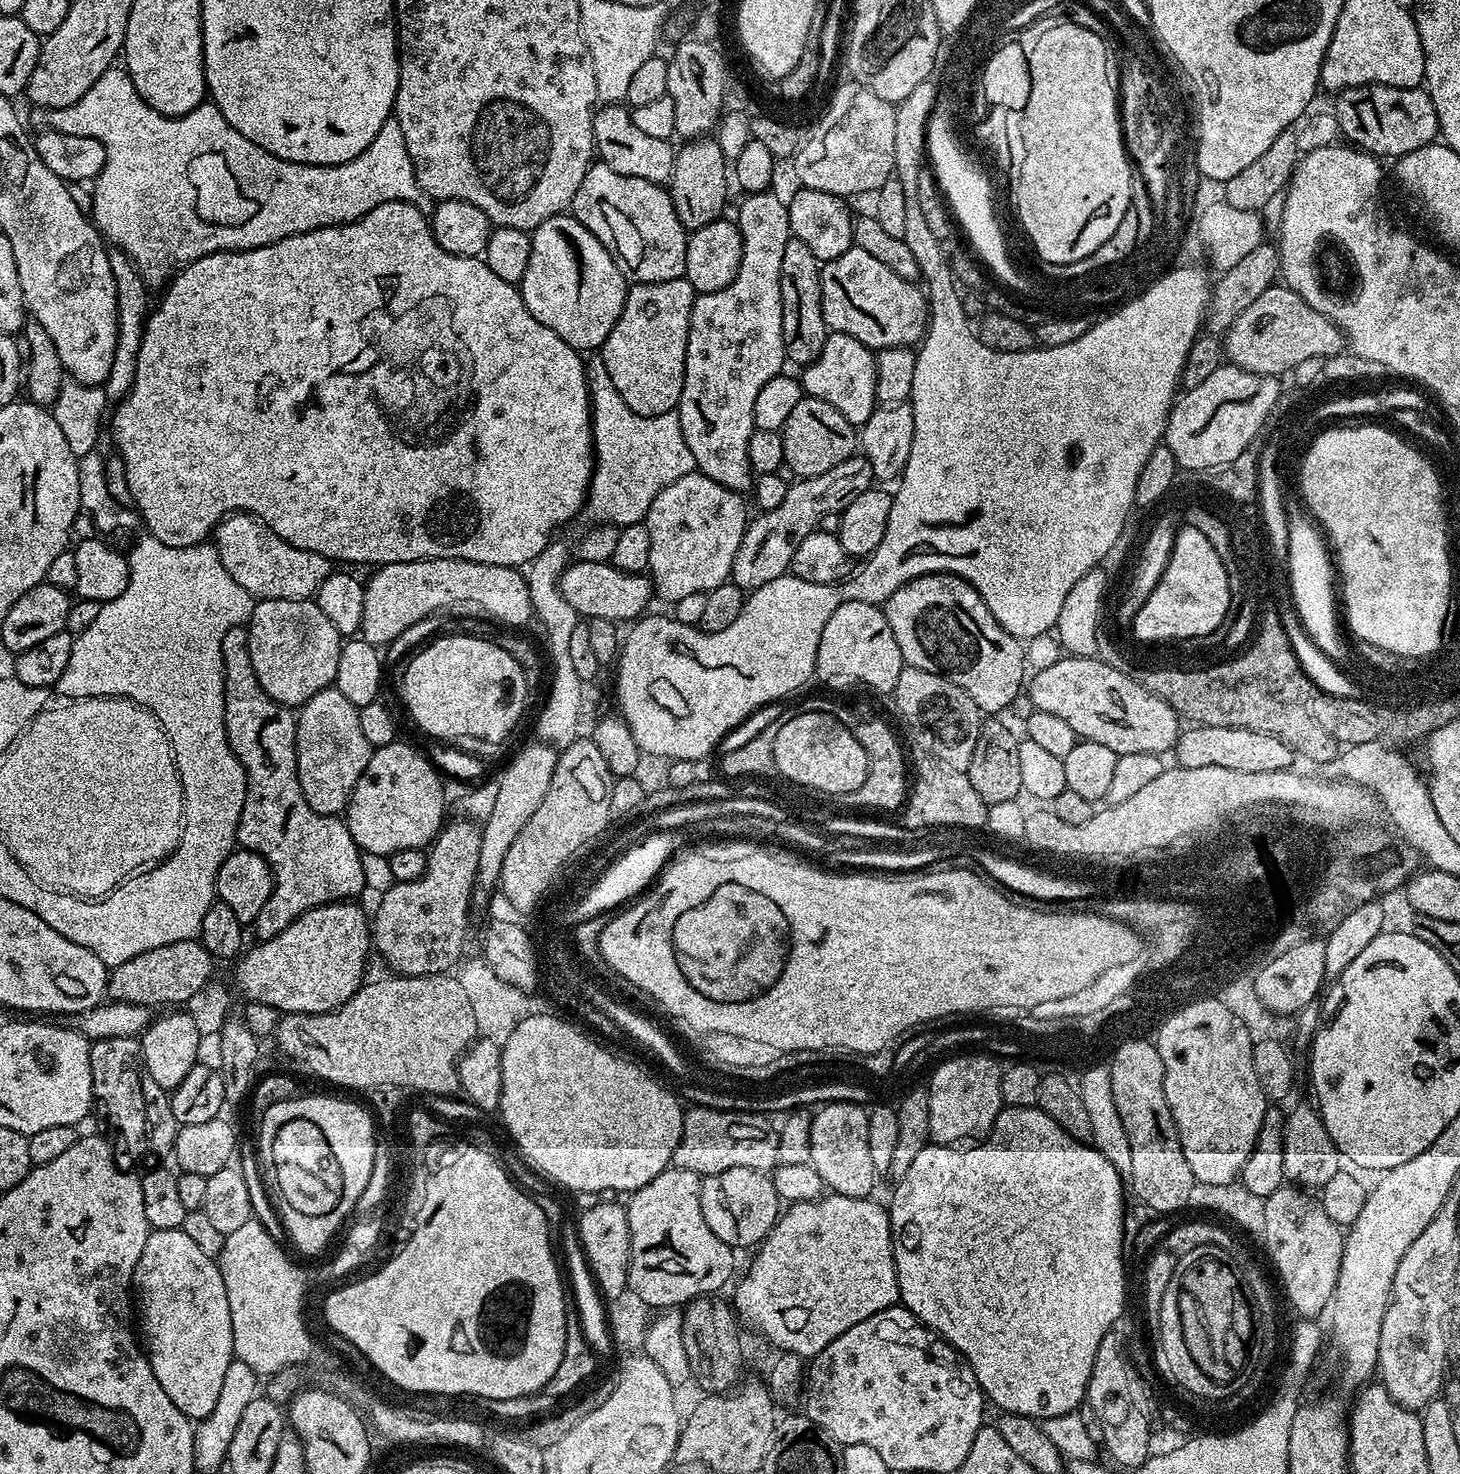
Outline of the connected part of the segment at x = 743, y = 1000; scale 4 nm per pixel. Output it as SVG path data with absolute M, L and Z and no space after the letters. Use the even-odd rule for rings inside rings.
M726 880L726 882L720 882L706 898L702 898L702 900L698 900L696 904L690 904L690 906L686 906L674 920L672 920L672 926L670 926L670 944L674 944L676 946L676 952L678 952L678 974L682 976L682 980L698 994L698 996L702 996L706 1002L710 1002L710 1004L722 1004L722 1006L744 1006L746 1008L746 1004L756 1004L756 1002L760 1002L760 1004L770 1004L770 1002L786 1002L788 1004L788 994L784 994L786 990L782 990L782 994L776 994L776 988L778 988L778 984L782 982L782 978L784 978L784 974L786 974L786 970L788 970L788 966L792 964L792 954L794 954L794 932L792 932L792 920L788 918L788 914L786 914L786 910L782 908L782 904L776 900L776 898L772 898L770 894L766 894L766 892L762 892L762 890L758 890L758 888L752 888L750 884L740 884L740 882L734 882L734 880Z

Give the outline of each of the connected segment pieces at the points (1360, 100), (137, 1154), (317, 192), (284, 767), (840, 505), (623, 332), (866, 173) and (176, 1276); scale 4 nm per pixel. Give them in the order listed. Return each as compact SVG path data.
M1363 84L1357 88L1345 88L1335 97L1335 100L1334 111L1337 126L1343 139L1348 139L1345 141L1349 145L1370 152L1377 158L1405 156L1422 146L1433 143L1440 136L1440 123L1438 122L1438 114L1434 110L1434 102L1429 98L1423 87L1399 88L1398 86L1386 86L1385 84Z
M137 1037L91 1041L90 1074L94 1112L100 1115L101 1122L108 1127L107 1135L117 1164L128 1166L131 1160L152 1156L155 1152L171 1153L172 1147L176 1145L178 1127L172 1113L172 1101L169 1093L150 1078Z
M120 66L107 68L102 74L102 78L98 78L98 82L94 82L94 86L90 86L90 90L86 90L86 94L82 94L82 98L78 102L74 102L69 108L54 108L51 111L56 116L56 121L58 121L55 131L64 132L67 136L73 138L89 136L98 142L102 142L102 146L106 150L106 162L102 166L102 170L96 175L94 187L91 189L92 207L90 209L90 219L109 245L120 249L132 260L141 278L144 279L148 288L152 290L155 290L155 288L157 290L163 289L169 283L174 270L183 265L192 264L195 260L200 260L203 256L209 256L215 252L245 252L248 248L261 248L267 244L278 242L287 236L296 236L299 232L332 228L335 224L351 224L353 220L359 220L361 216L366 215L370 210L374 210L379 204L385 204L386 202L403 200L409 204L420 206L426 200L424 191L420 189L420 183L416 181L412 159L406 150L406 138L402 134L402 126L395 118L389 118L382 126L382 130L378 130L374 142L370 142L370 146L366 146L366 150L362 154L358 154L358 158L354 158L350 162L342 162L341 164L299 164L298 162L278 158L274 154L262 150L262 146L250 142L250 138L238 134L238 130L234 130L234 126L230 126L230 122L224 120L224 115L220 113L218 106L214 103L205 102L200 104L194 110L187 112L185 116L175 118L164 116L142 99L134 86L134 82L128 77L127 71Z
M247 627L231 628L226 630L226 638L222 638L222 662L224 663L224 721L226 722L226 734L230 746L234 750L234 754L244 767L246 774L246 802L242 806L242 814L238 822L238 830L236 831L236 843L239 847L248 848L251 852L257 852L261 858L270 866L272 871L272 893L266 902L266 906L262 906L262 910L258 910L258 918L254 921L254 929L261 941L274 938L276 934L281 934L300 915L306 914L307 911L314 910L323 904L330 904L336 901L355 901L360 891L365 891L364 876L362 870L362 853L358 845L354 842L354 838L350 834L347 823L340 816L323 816L315 812L306 802L306 798L302 794L302 786L298 782L296 775L298 774L298 766L296 765L296 717L297 713L293 711L289 705L274 702L274 698L270 698L266 694L266 690L262 690L262 686L258 682L258 678L254 674L254 666L250 666L250 650L248 649L248 630Z
M854 454L846 462L838 463L826 474L803 477L793 481L786 492L781 505L774 510L757 513L748 523L744 530L742 542L735 554L734 566L730 577L731 583L745 590L755 590L766 586L766 582L774 582L774 578L785 575L789 571L790 562L794 556L798 544L806 536L818 528L818 522L822 515L844 511L844 508L858 498L859 494L870 488L874 482L873 468L870 462L862 454Z
M686 278L657 284L632 284L627 289L622 314L598 354L604 359L607 383L618 390L631 412L639 416L657 416L679 405L688 323L697 295Z
M847 83L833 90L828 109L821 114L820 121L812 124L811 139L797 150L796 176L803 187L810 189L844 188L853 189L856 194L872 194L893 175L896 108L866 86Z
M182 1228L152 1230L146 1238L146 1246L142 1246L142 1258L138 1258L132 1282L134 1296L138 1301L138 1324L139 1327L140 1324L144 1327L142 1340L146 1345L148 1361L154 1370L154 1378L158 1378L162 1390L166 1390L170 1397L170 1402L174 1402L174 1406L178 1406L178 1410L182 1410L182 1414L186 1414L189 1420L199 1422L206 1419L217 1405L226 1368L234 1359L230 1303L219 1263L202 1254L201 1247Z

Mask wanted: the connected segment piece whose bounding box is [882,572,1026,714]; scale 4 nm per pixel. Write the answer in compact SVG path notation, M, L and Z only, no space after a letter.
M930 572L919 576L894 590L882 607L884 617L890 622L890 630L894 630L894 642L898 642L898 650L902 650L907 667L944 676L959 688L965 688L984 714L1000 714L1019 692L1021 695L1026 673L1025 645L996 621L986 602L982 602L976 592L976 587L967 584L960 576L953 576L950 572Z

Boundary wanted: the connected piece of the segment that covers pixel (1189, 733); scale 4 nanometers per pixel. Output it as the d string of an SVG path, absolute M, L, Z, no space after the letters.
M1188 726L1176 737L1174 753L1179 767L1224 766L1247 773L1254 771L1282 771L1293 767L1294 750L1274 734L1255 732L1230 726Z

